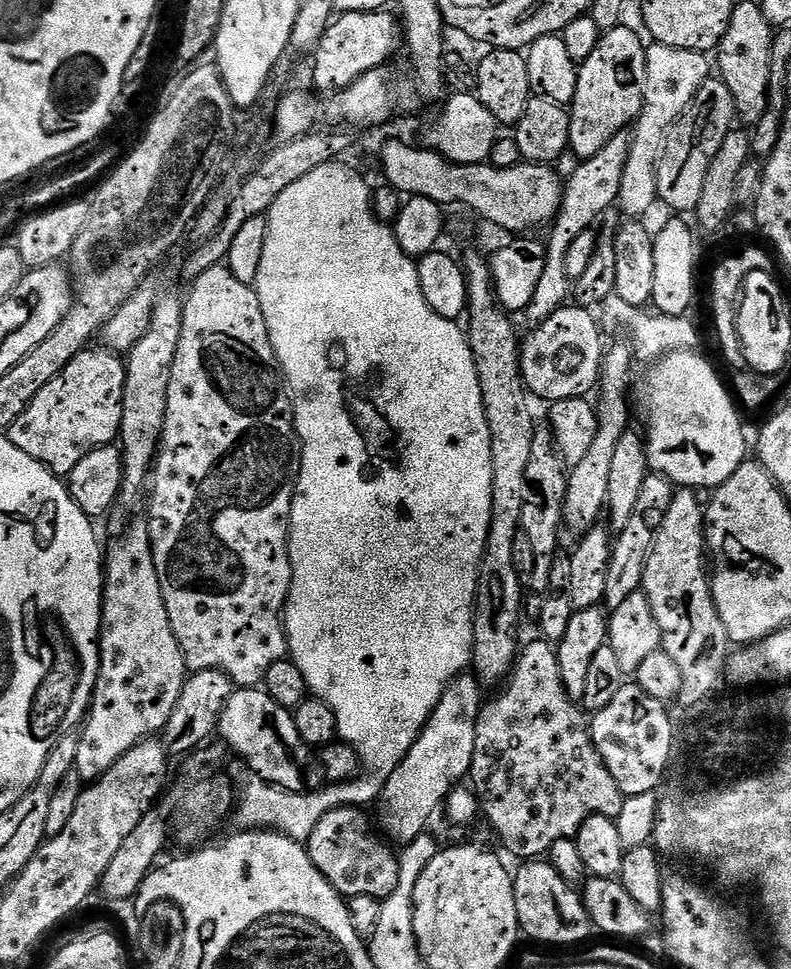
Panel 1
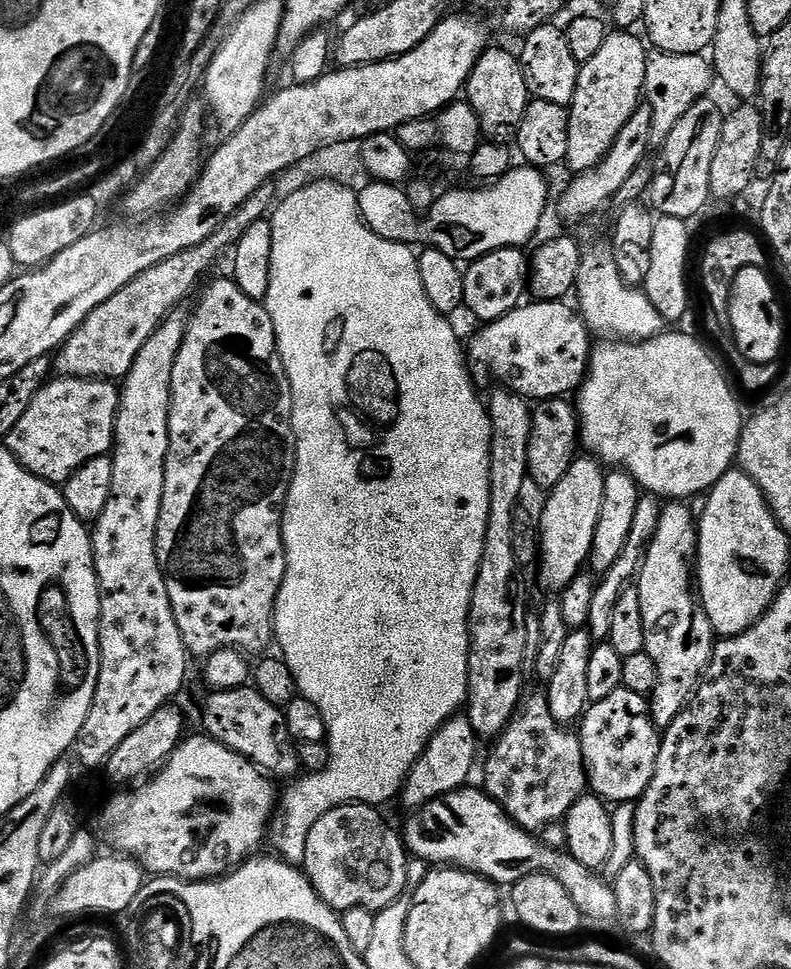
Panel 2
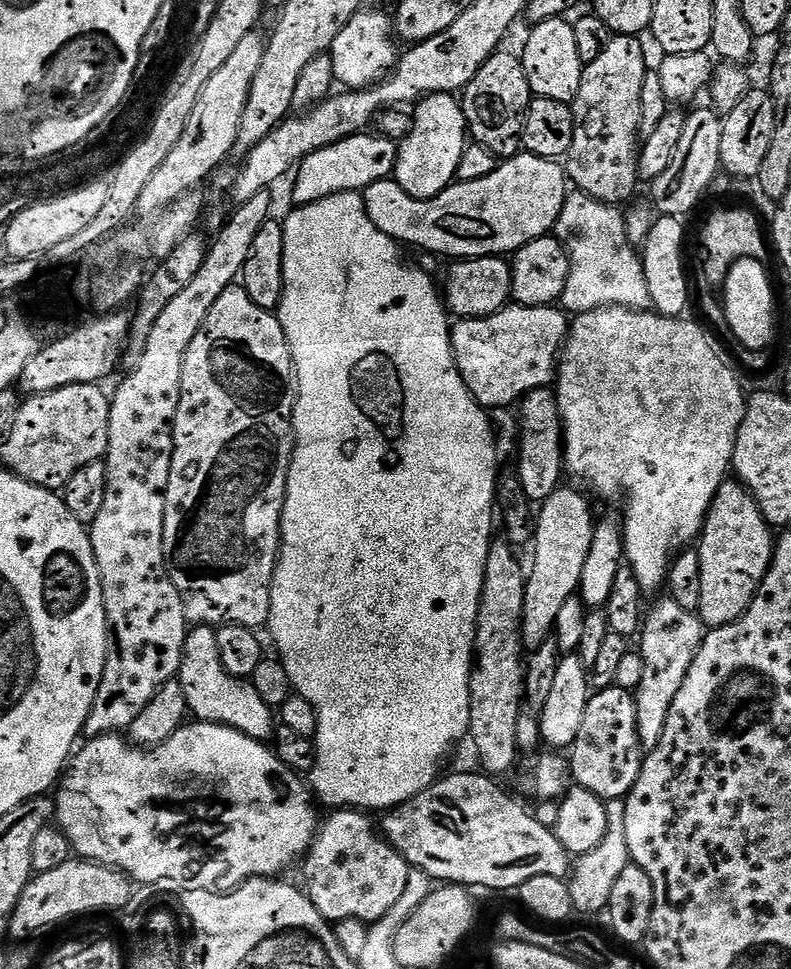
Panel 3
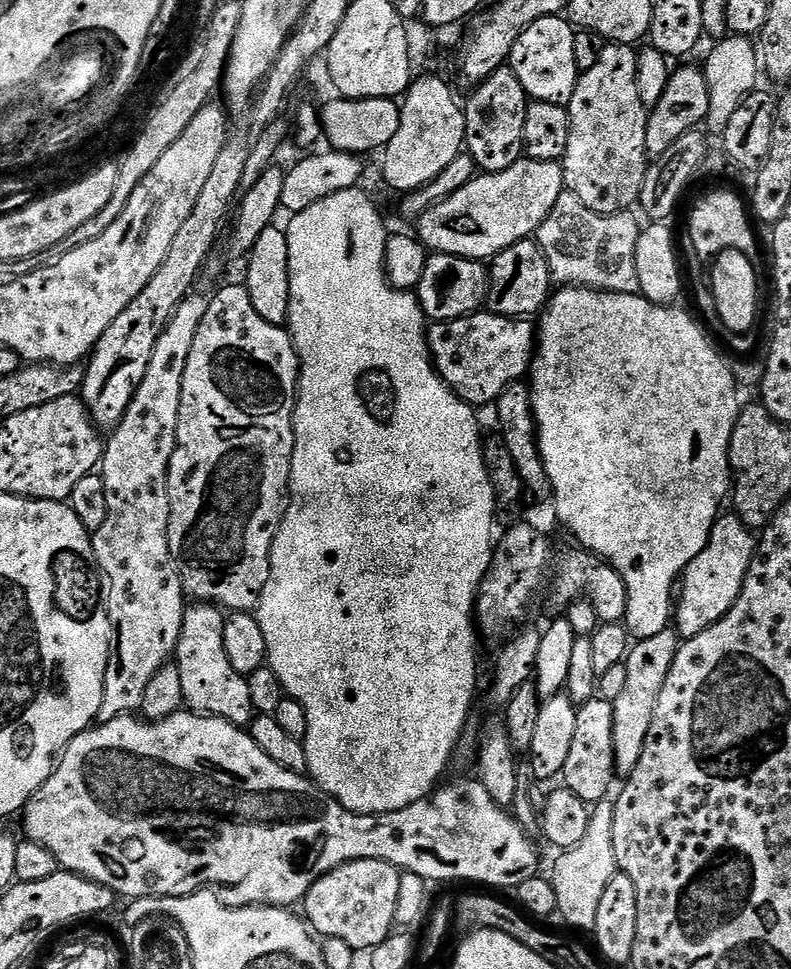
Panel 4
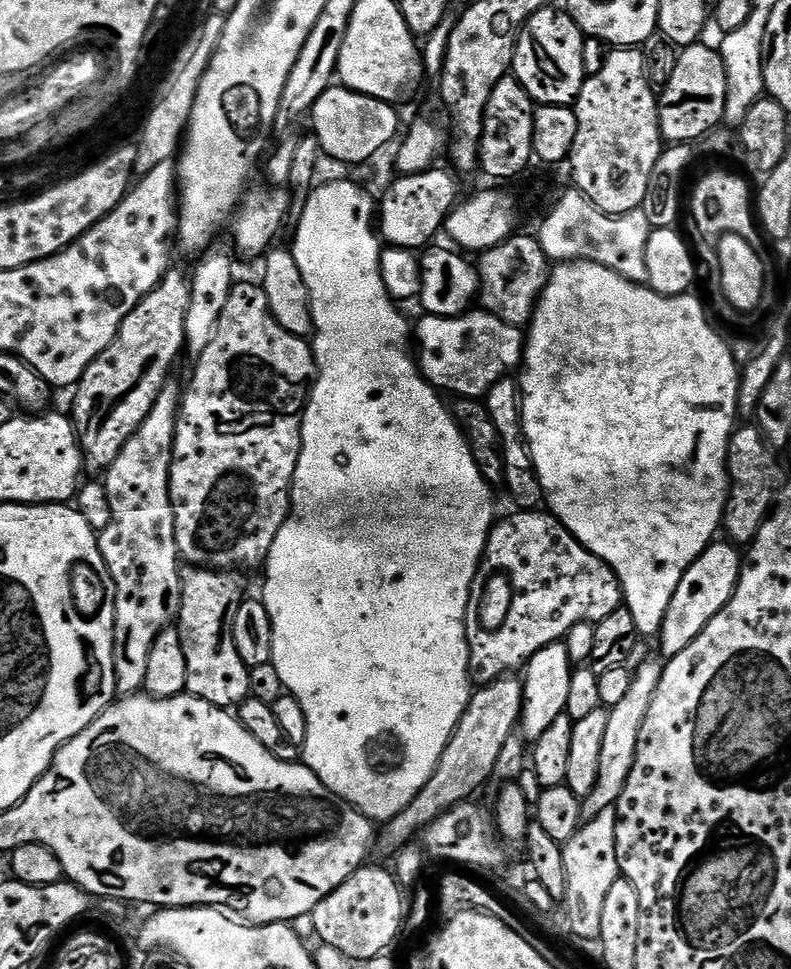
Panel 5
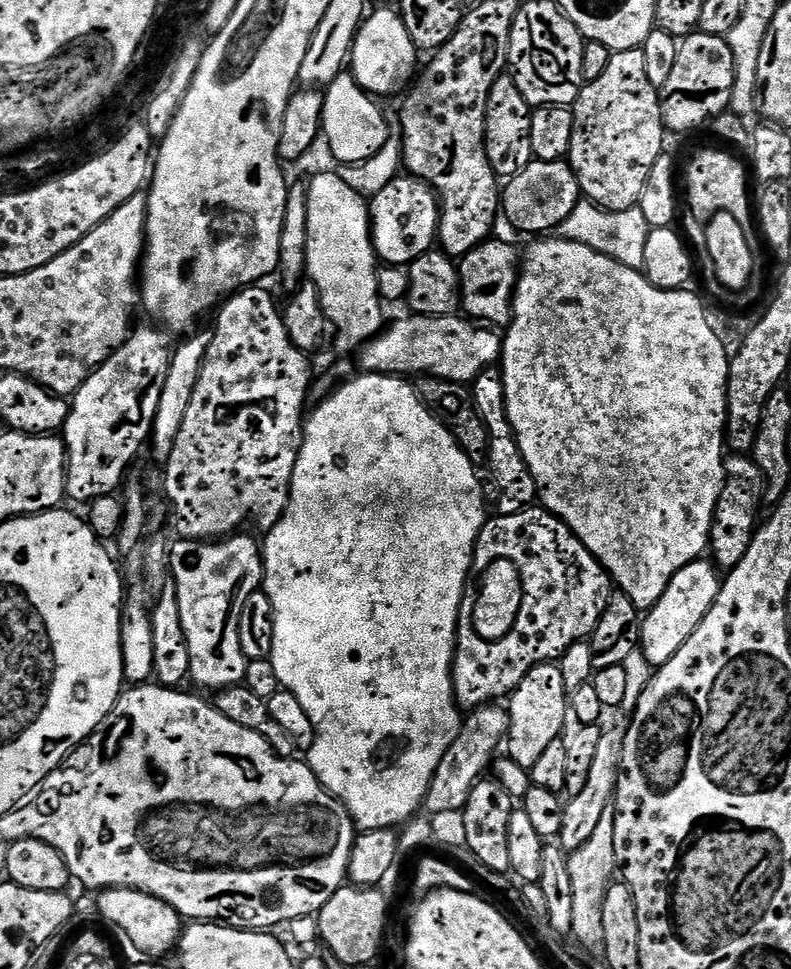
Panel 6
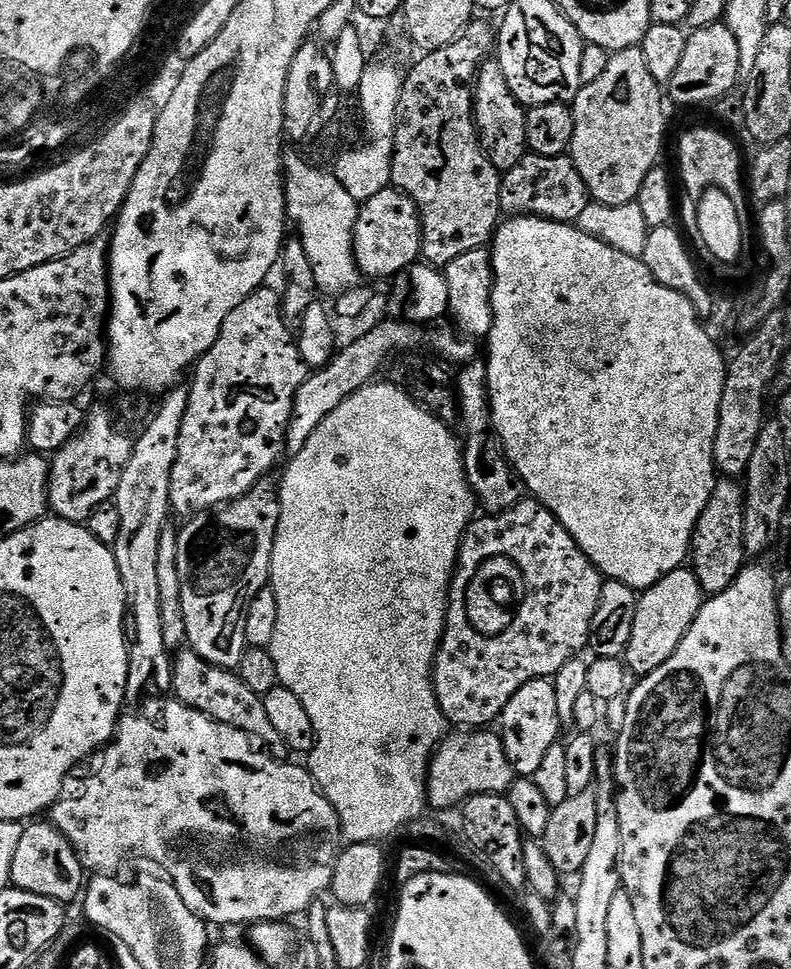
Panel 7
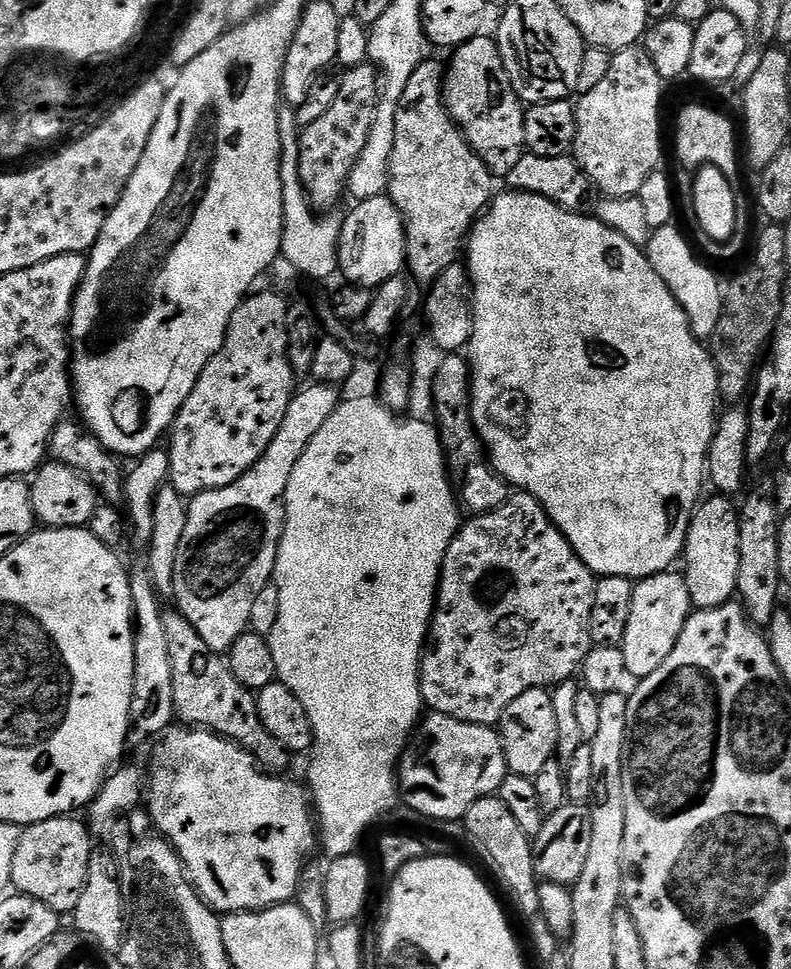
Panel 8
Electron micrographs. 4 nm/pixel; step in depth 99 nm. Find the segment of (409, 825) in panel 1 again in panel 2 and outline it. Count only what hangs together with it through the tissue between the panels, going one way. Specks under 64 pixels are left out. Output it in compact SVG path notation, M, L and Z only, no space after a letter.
M455 716L448 720L431 737L426 750L411 768L401 788L400 802L403 802L408 810L415 810L446 793L465 787L476 760L476 744L478 745L477 734L466 716Z

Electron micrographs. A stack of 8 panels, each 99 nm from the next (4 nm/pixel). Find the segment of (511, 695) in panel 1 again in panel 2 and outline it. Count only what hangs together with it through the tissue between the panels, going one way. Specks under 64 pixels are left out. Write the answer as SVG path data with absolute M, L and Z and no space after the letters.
M543 691L531 692L521 699L504 733L489 747L493 748L484 764L482 788L519 828L539 834L546 826L561 823L589 787L579 735L555 720Z

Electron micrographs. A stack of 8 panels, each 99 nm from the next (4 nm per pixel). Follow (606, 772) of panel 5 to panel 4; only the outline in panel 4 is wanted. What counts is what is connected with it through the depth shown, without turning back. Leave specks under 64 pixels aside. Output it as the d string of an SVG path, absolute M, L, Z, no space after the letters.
M669 630L662 634L654 634L654 638L636 640L632 651L628 653L626 687L614 701L614 752L617 777L628 777L634 766L638 766L638 758L642 758L642 750L646 746L646 734L650 734L662 686L670 674L670 666L674 666L676 651L680 649L681 643L681 637L675 631Z

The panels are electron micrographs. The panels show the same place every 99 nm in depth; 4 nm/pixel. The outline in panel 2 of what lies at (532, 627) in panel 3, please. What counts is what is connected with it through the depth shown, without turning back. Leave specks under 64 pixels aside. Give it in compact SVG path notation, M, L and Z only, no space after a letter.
M580 454L570 466L570 470L566 470L566 474L562 474L562 482L558 482L547 493L548 501L545 502L540 516L538 512L538 531L540 534L538 569L540 568L541 586L546 591L552 592L548 594L563 593L564 588L570 586L570 582L574 582L574 578L581 575L589 563L594 546L594 526L598 526L598 514L602 510L602 493L606 487L605 475L605 465L601 464L595 456Z

